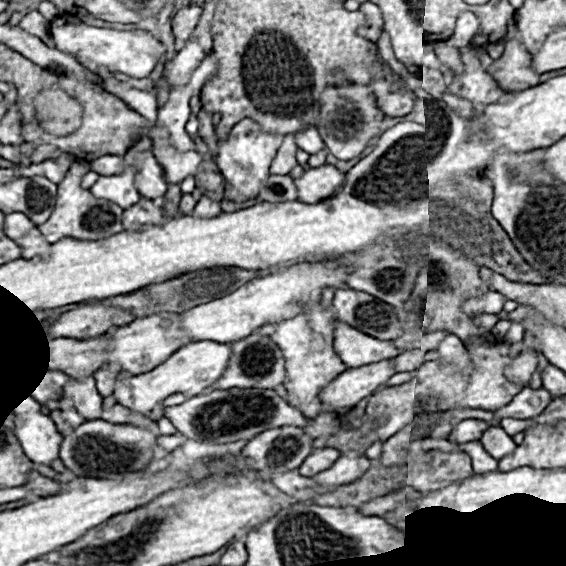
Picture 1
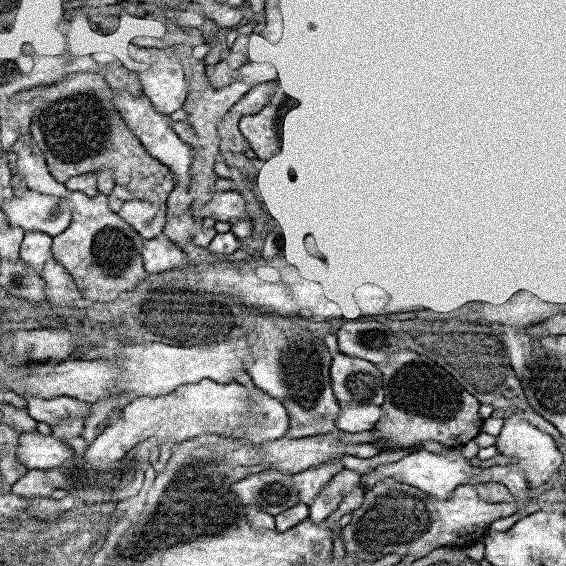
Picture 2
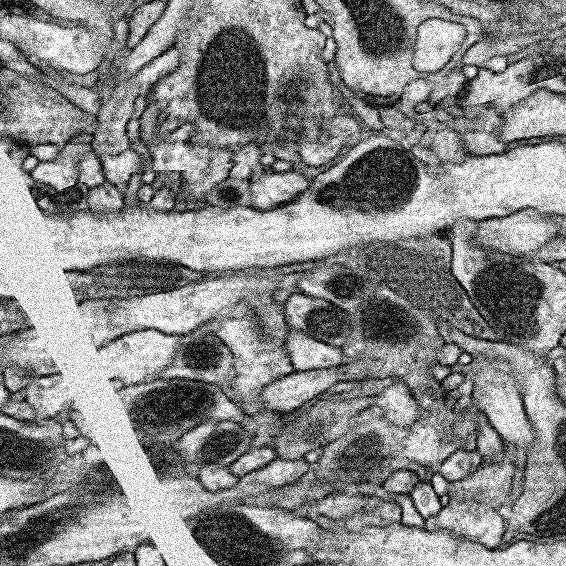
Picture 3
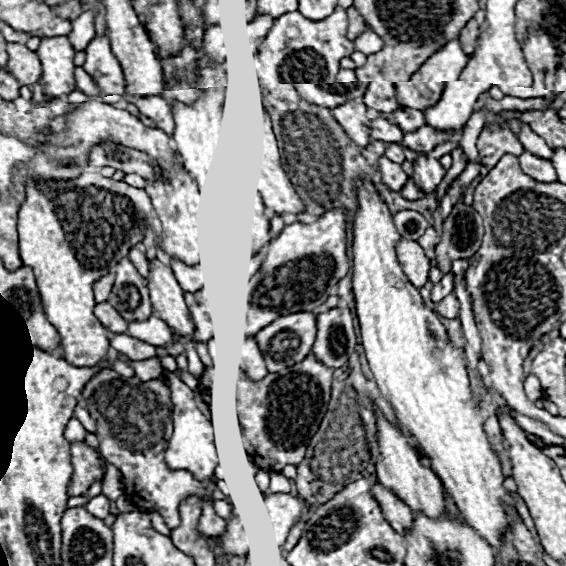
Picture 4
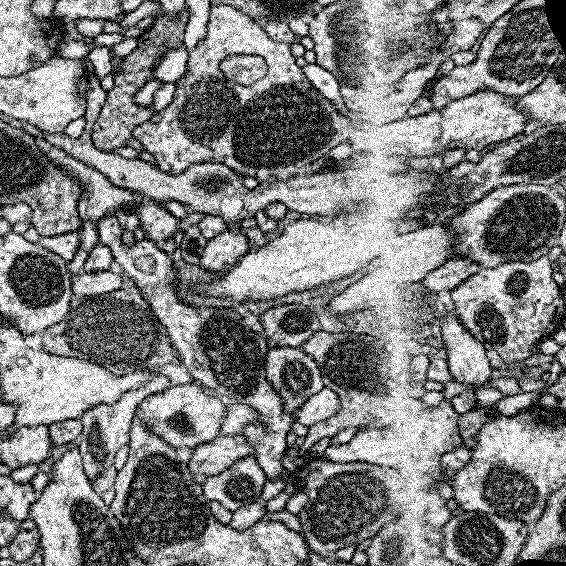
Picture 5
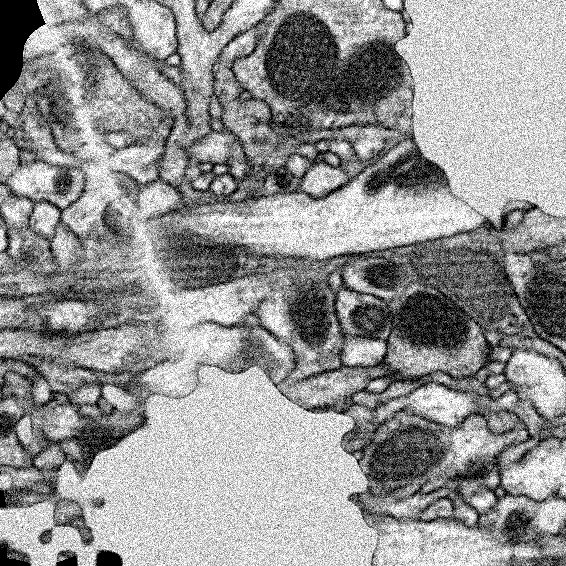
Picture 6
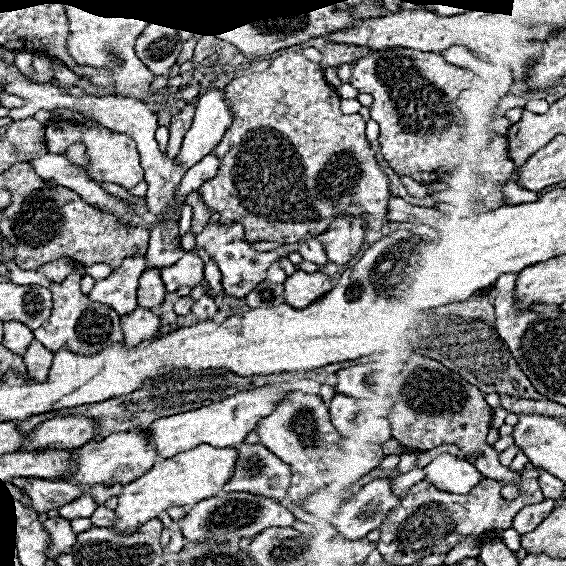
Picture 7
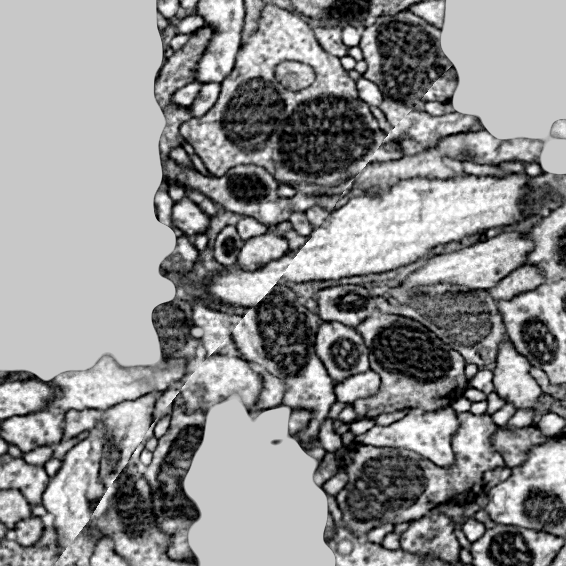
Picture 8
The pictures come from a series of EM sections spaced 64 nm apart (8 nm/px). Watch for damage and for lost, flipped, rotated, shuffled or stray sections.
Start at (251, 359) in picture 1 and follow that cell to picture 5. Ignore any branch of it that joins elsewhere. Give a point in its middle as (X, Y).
(238, 415)

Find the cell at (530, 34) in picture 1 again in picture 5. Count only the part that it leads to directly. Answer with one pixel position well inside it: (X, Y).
(515, 58)

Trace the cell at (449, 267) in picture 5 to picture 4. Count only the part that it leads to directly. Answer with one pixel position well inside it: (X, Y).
(397, 513)

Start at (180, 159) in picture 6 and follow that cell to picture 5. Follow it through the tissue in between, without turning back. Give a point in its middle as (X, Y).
(100, 261)

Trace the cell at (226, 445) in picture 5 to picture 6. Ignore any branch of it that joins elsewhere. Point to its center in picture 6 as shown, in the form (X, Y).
(324, 390)

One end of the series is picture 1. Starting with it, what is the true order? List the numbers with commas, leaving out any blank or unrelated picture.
1, 3, 7, 6, 2, 4, 8, 5

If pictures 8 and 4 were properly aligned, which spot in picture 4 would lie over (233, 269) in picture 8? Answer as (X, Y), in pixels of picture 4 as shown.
(391, 234)

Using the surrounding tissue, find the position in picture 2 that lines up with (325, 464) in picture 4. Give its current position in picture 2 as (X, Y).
(486, 378)

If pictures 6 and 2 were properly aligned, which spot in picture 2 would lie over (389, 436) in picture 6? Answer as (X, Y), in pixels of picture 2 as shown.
(377, 502)

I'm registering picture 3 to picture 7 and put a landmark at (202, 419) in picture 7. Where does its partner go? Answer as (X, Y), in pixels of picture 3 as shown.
(154, 304)

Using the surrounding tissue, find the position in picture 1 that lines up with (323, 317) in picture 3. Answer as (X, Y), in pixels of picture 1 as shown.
(369, 311)

